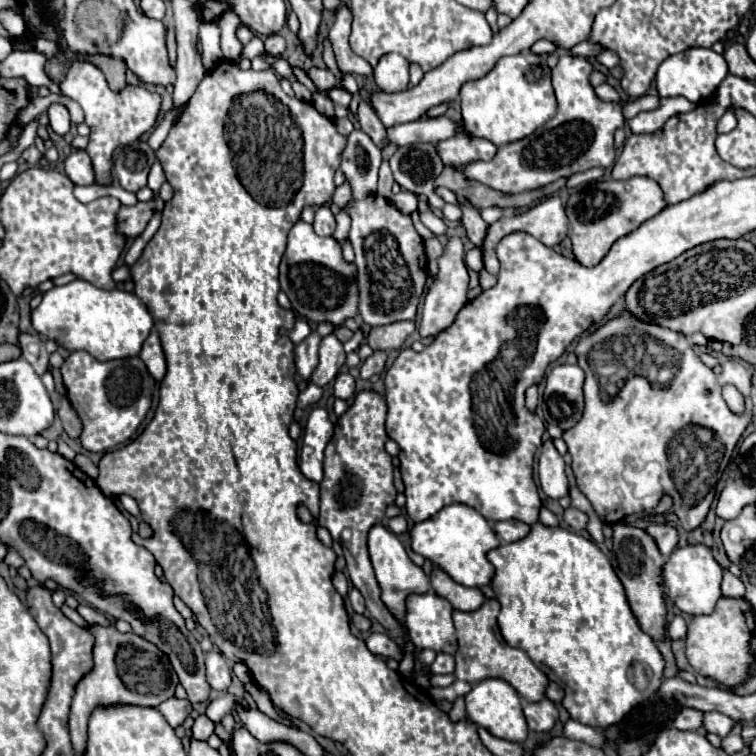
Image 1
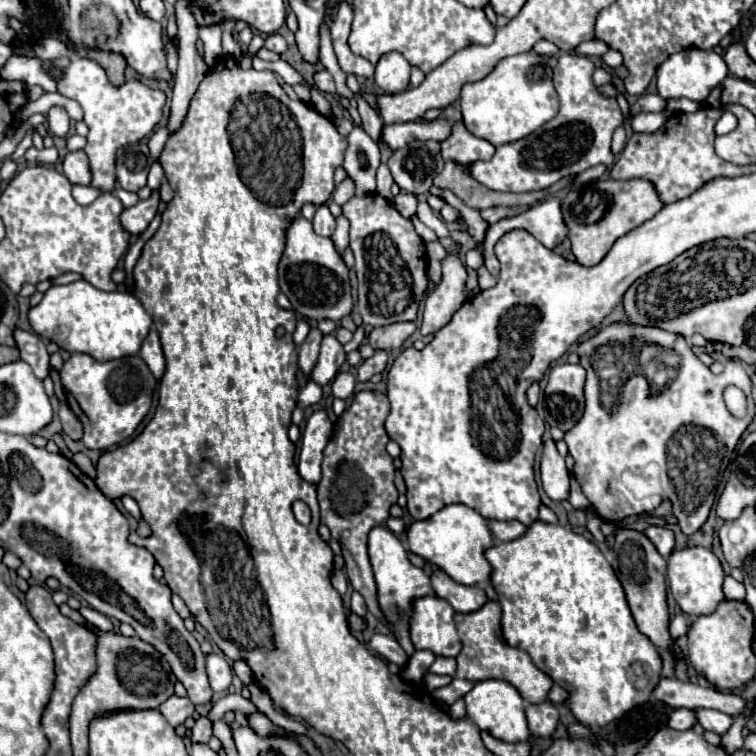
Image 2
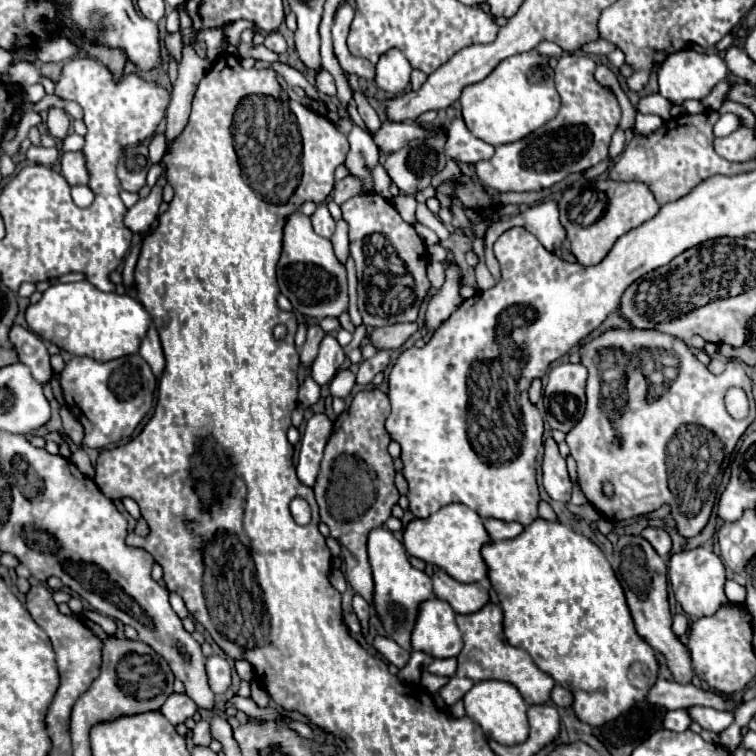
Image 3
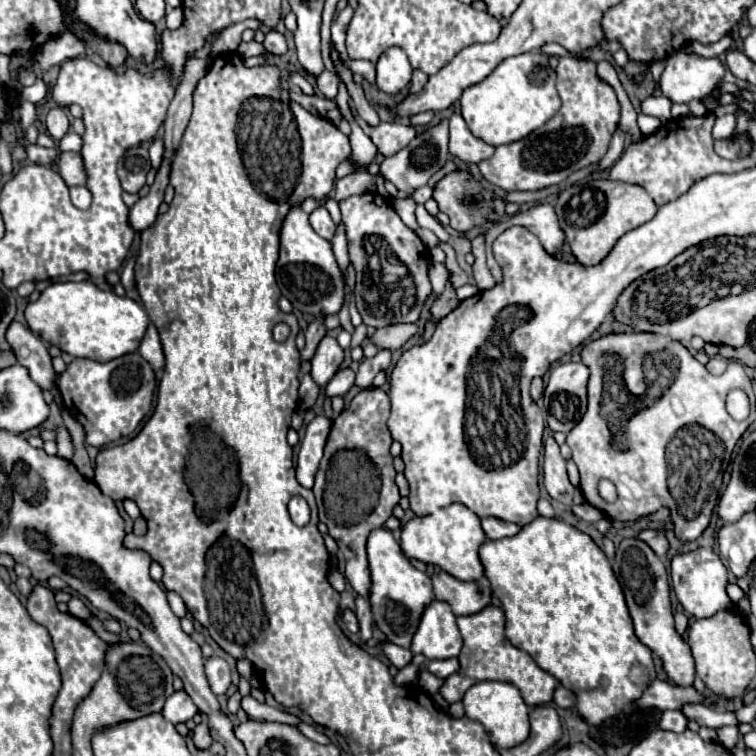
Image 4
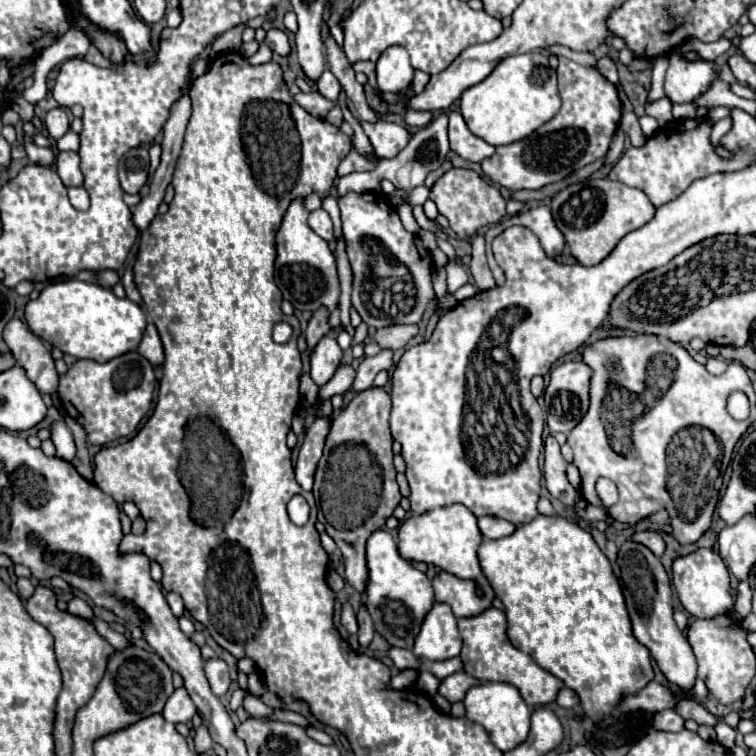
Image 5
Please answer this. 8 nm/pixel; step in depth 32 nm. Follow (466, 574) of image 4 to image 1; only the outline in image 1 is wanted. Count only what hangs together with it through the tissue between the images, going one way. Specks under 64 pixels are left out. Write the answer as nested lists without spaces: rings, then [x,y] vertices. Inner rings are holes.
[[[450,504],[436,512],[430,520],[418,522],[410,530],[410,546],[416,554],[438,564],[444,572],[448,572],[458,584],[464,586],[484,586],[490,584],[494,576],[494,568],[488,562],[488,550],[500,544],[496,532],[488,524],[488,520],[466,504]]]

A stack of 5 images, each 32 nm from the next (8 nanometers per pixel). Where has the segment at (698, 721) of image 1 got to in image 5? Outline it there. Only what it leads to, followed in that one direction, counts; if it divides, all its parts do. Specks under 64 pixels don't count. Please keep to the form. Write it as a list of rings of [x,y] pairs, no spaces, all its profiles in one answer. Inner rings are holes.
[[[662,710],[652,716],[652,728],[660,732],[680,732],[684,730],[684,720],[674,710]]]

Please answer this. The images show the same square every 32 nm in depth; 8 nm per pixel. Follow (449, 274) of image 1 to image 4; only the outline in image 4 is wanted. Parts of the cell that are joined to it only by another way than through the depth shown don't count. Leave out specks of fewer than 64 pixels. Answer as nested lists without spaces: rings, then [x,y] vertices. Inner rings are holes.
[[[446,284],[444,294],[442,294],[442,296],[438,296],[438,298],[436,298],[436,302],[432,304],[432,318],[434,318],[434,320],[444,318],[448,312],[452,312],[452,310],[458,306],[458,302],[460,302],[460,300],[456,298],[454,288],[452,288],[450,284]]]

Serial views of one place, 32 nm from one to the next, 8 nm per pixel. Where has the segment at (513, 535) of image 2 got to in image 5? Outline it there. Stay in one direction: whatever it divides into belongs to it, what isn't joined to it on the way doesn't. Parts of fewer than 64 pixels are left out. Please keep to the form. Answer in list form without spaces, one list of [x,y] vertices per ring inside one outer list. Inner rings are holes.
[[[496,516],[478,518],[478,528],[480,528],[484,538],[504,538],[504,536],[510,536],[516,530],[514,524],[510,524],[508,520],[496,518]]]

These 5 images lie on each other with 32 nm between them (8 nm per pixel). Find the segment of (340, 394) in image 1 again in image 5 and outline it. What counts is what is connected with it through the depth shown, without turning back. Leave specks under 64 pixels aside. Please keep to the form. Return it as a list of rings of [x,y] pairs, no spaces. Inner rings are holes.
[[[342,364],[336,370],[336,374],[324,386],[320,386],[318,396],[322,400],[326,400],[326,398],[332,398],[334,394],[344,394],[346,390],[350,390],[350,386],[354,382],[354,376],[356,376],[356,370],[350,364]]]

